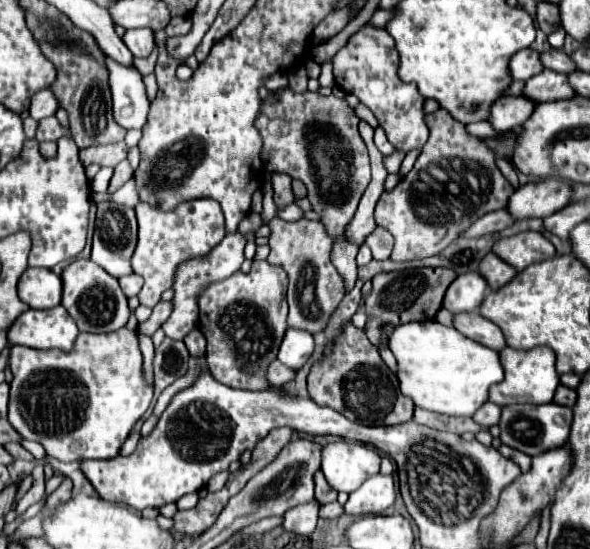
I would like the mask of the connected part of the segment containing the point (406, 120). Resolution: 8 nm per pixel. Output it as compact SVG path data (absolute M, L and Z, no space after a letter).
M362 27L350 37L348 45L334 55L334 81L346 93L352 93L364 103L378 119L380 127L386 131L388 141L396 151L422 149L428 139L428 127L424 125L424 97L416 91L412 83L404 83L398 77L400 57L396 53L394 41L386 29Z

